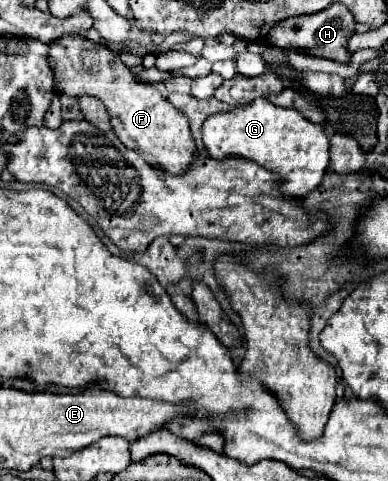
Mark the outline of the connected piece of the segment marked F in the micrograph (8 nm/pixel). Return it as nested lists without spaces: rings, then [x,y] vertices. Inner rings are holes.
[[[62,36],[48,44],[48,64],[54,74],[54,92],[71,97],[94,96],[94,98],[98,98],[110,114],[110,122],[112,122],[116,136],[122,140],[122,144],[128,150],[138,152],[148,164],[168,170],[172,174],[180,174],[186,170],[186,166],[190,166],[196,146],[194,146],[186,116],[182,112],[178,112],[154,86],[136,82],[130,68],[116,56],[114,50],[110,50],[104,44],[94,44],[86,38]]]

